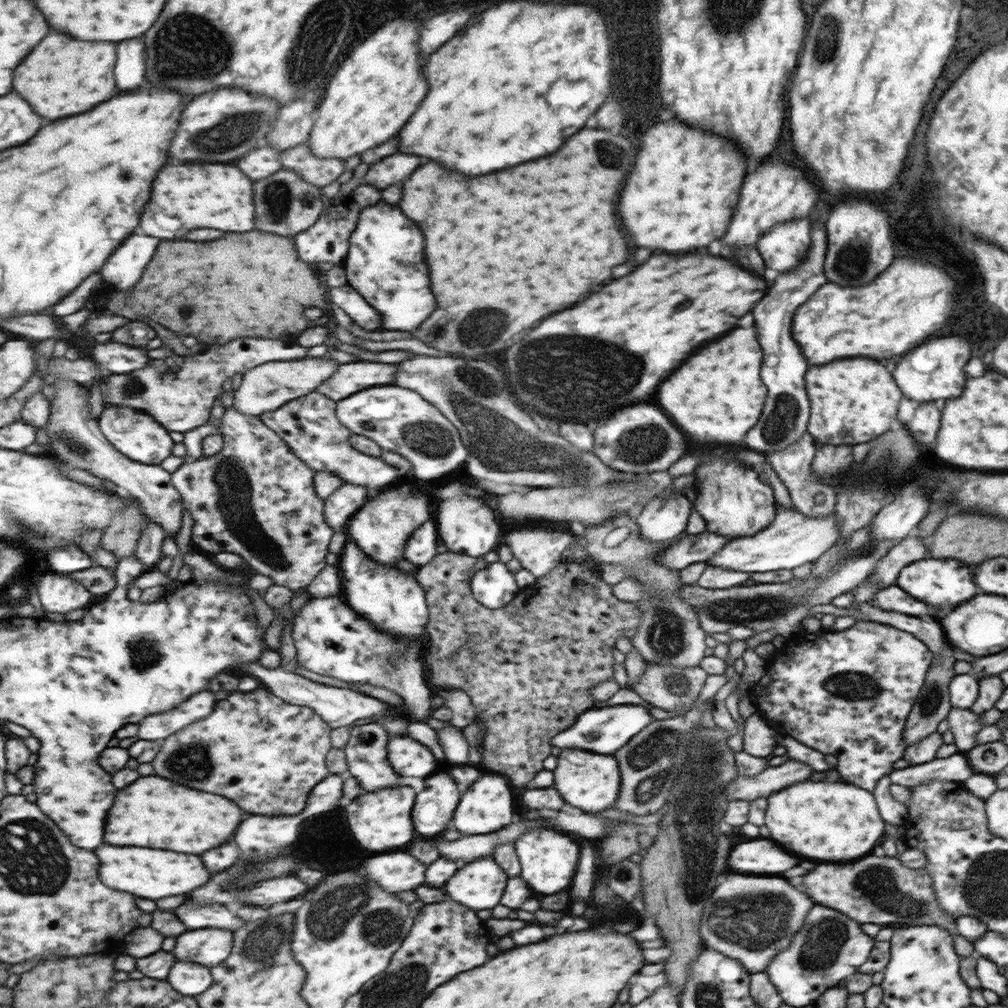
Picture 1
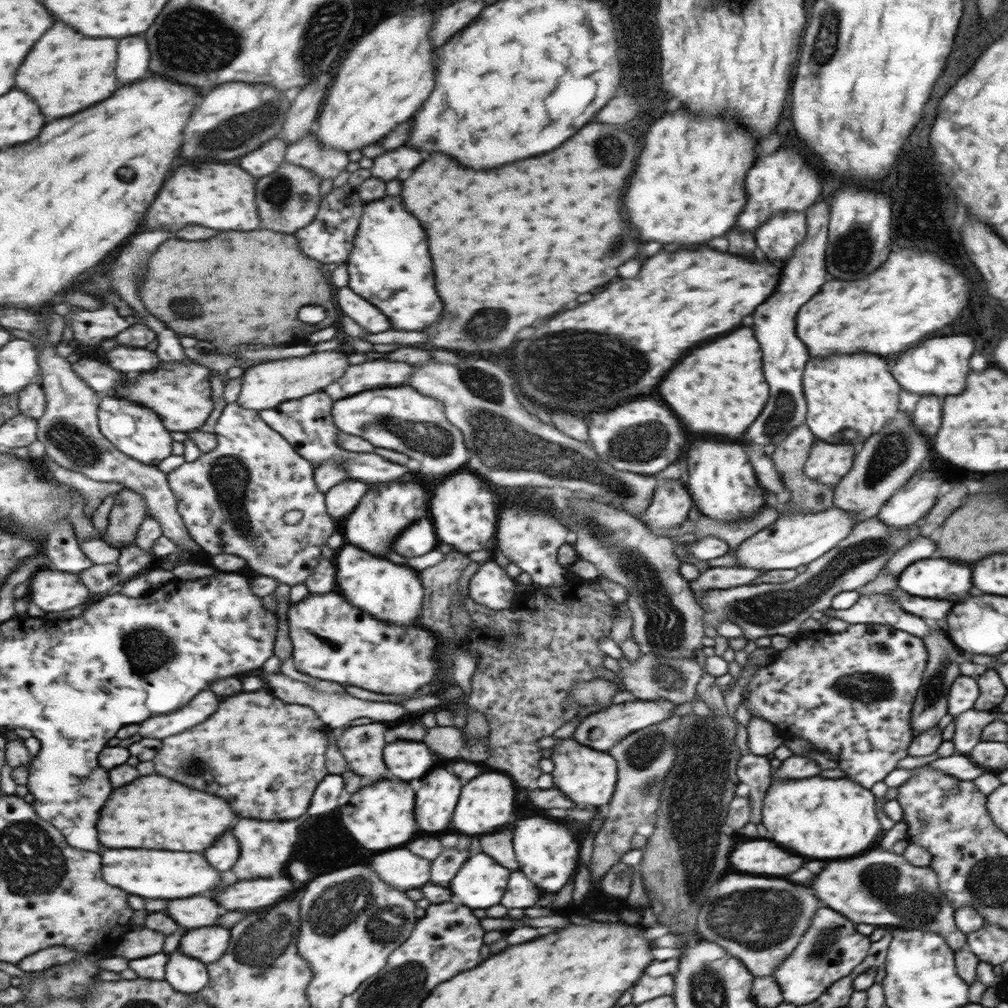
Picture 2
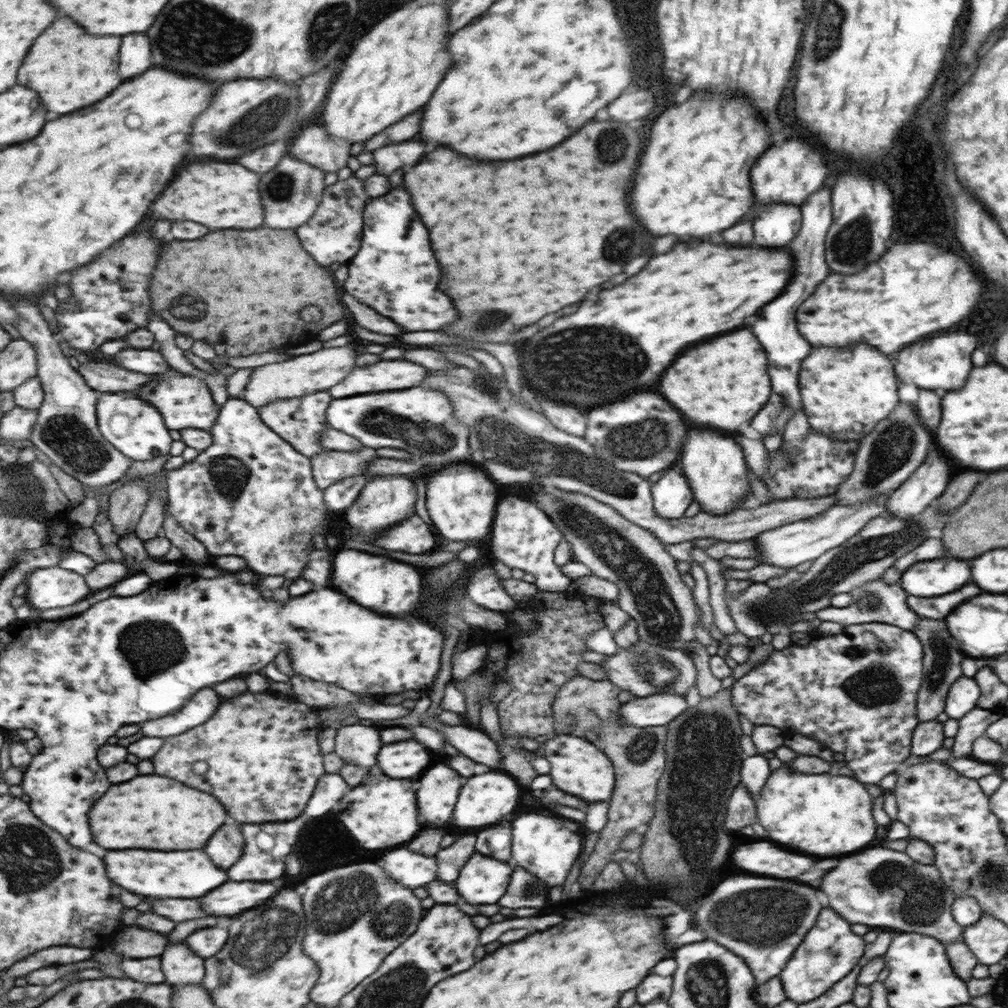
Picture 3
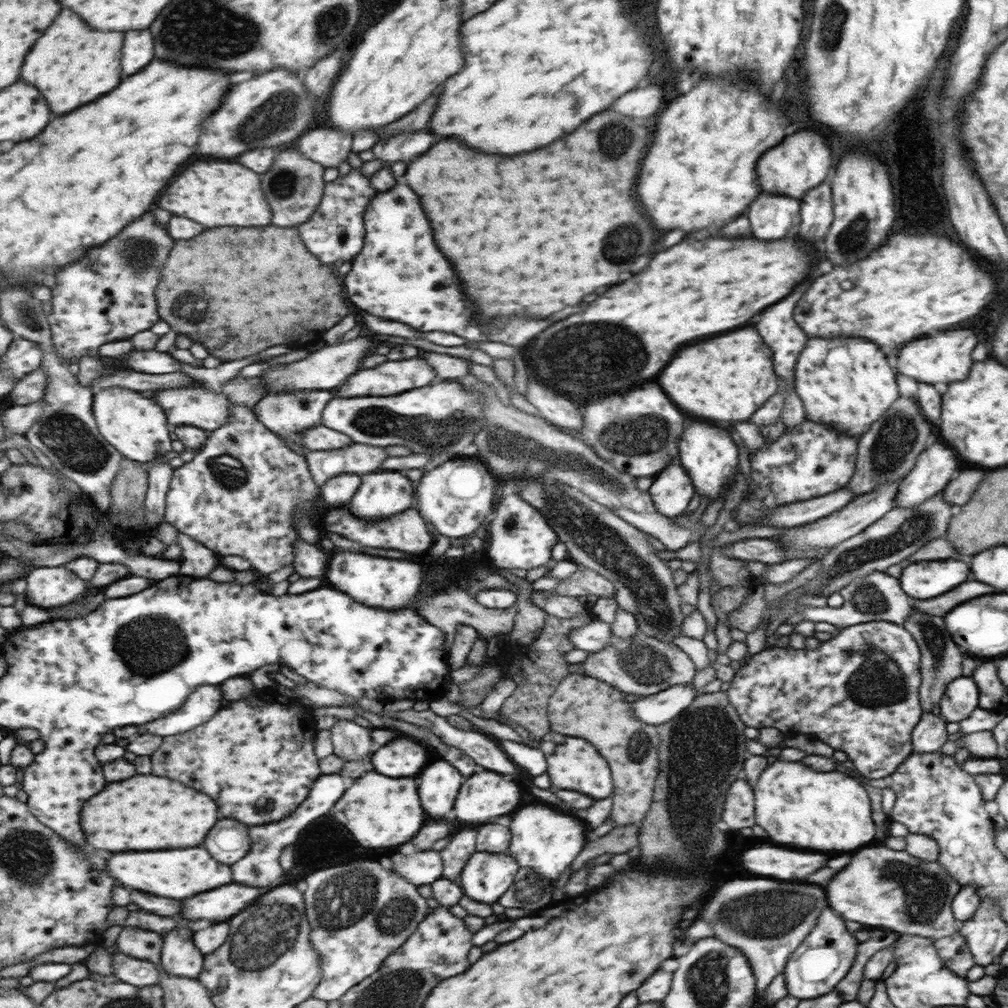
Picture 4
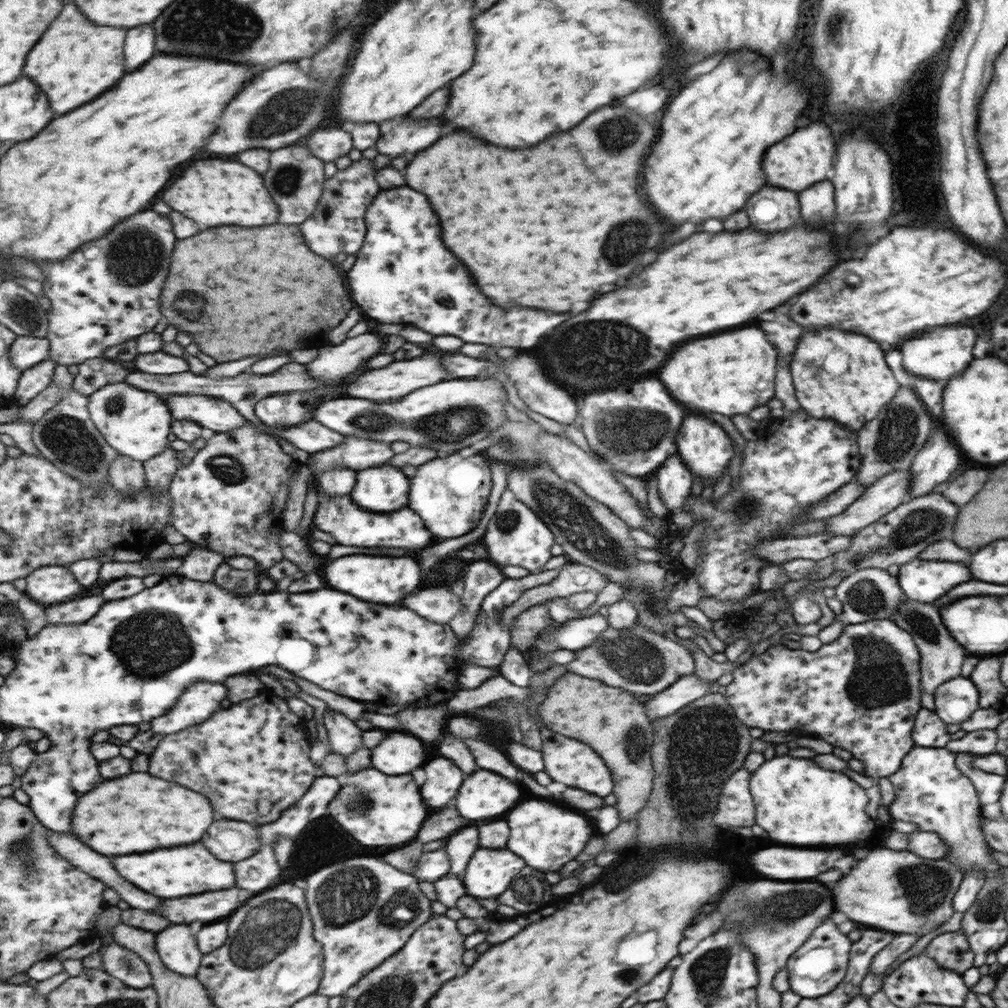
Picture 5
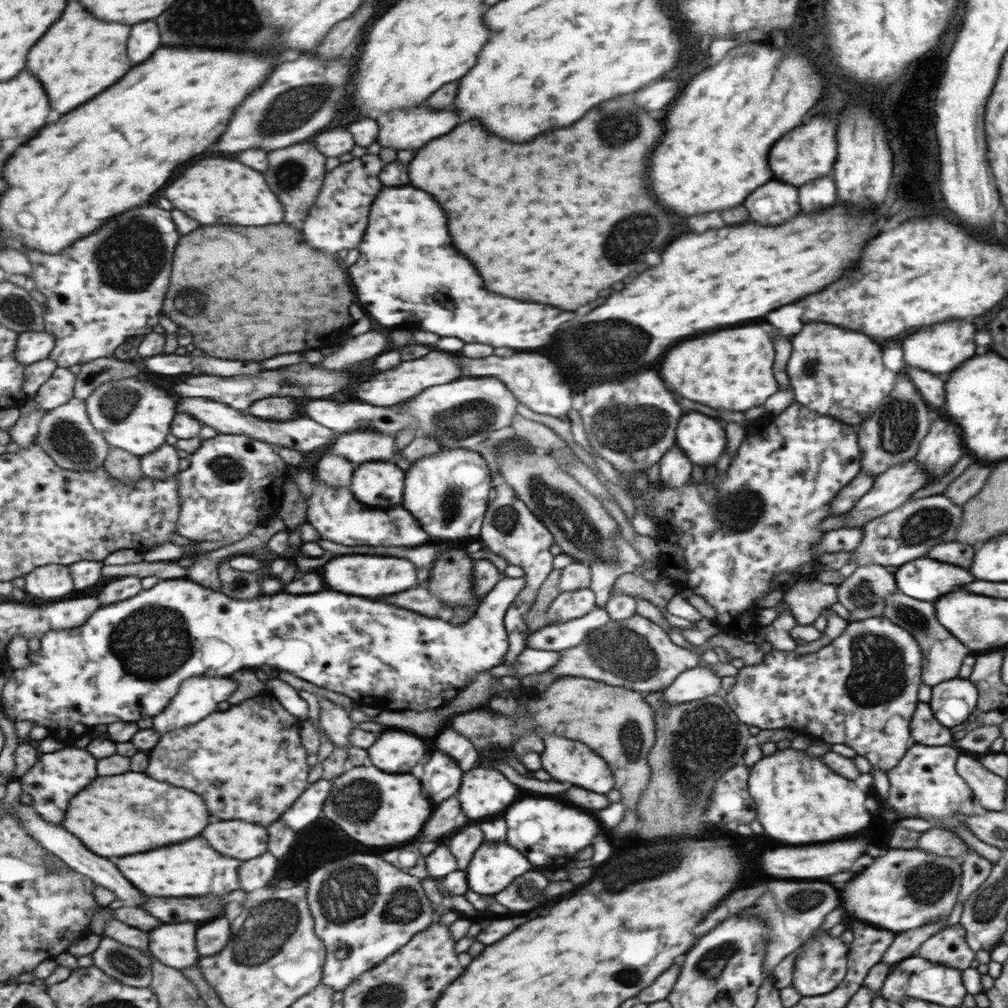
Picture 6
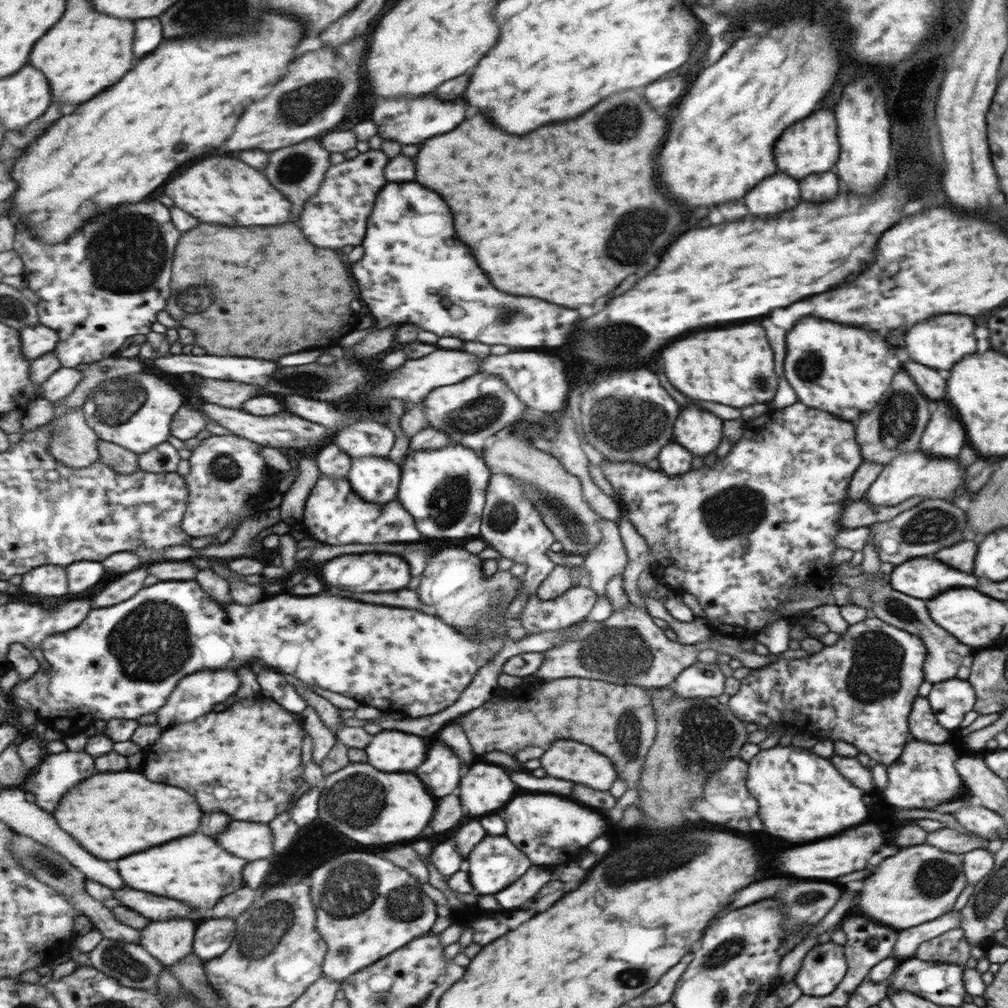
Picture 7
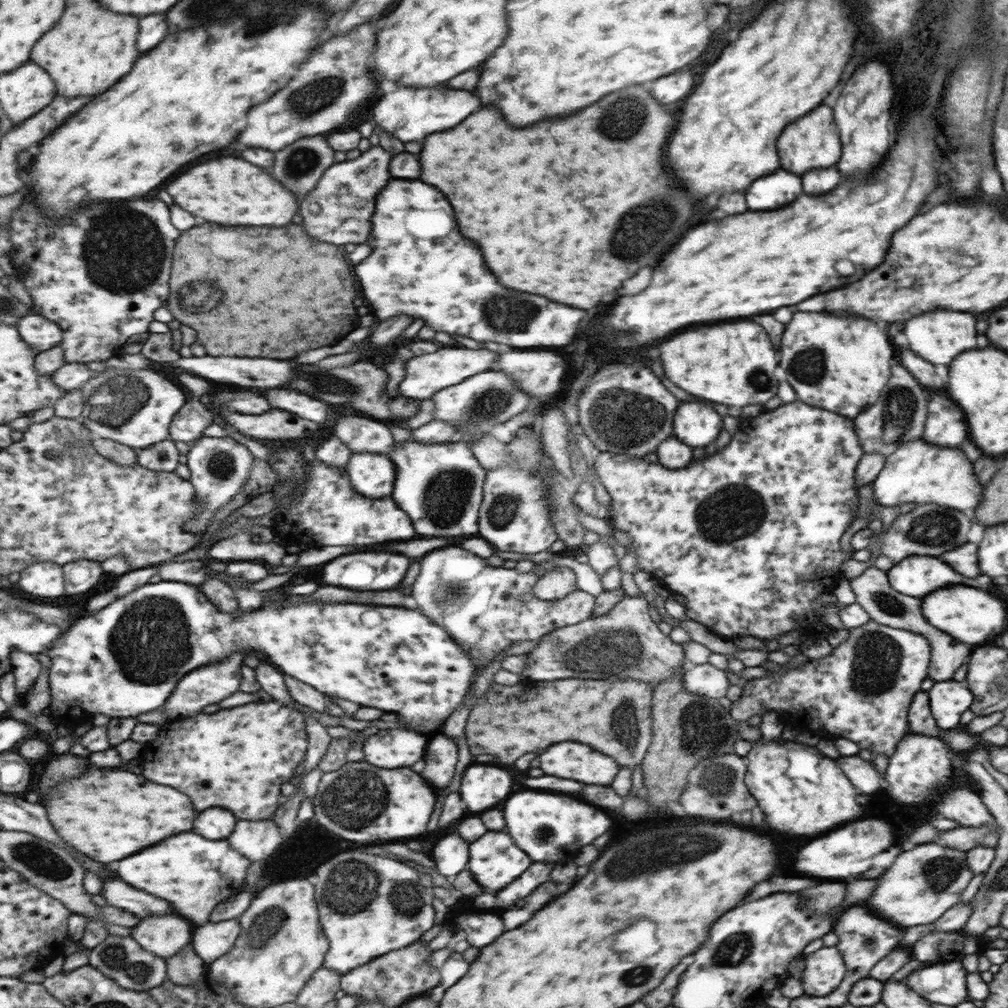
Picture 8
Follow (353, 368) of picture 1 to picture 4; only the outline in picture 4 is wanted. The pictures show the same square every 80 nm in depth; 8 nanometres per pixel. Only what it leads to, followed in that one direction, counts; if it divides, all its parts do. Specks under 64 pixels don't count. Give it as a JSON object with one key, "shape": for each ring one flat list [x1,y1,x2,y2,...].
{"shape":[[423,358,385,362,351,376,337,396,391,396,433,384,437,372]]}

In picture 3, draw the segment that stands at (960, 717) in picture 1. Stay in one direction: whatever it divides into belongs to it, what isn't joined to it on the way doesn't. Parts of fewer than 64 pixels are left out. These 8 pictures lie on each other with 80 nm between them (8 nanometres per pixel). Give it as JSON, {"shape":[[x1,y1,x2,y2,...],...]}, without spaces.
{"shape":[[976,706,967,715,963,715,958,720,958,729,953,736,953,744,950,748,950,757,960,758,968,757,971,752,971,745,975,738,983,735,985,729,999,720,1001,711,992,711,990,709,982,709]]}

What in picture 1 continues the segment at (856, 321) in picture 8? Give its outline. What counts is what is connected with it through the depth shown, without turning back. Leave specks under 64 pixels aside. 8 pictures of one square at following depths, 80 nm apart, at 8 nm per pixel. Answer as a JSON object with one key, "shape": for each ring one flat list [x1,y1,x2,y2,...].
{"shape":[[845,358,812,366,805,374,805,388,811,398,807,432,823,444,861,444,883,434,895,418,901,398,891,374,869,358]]}

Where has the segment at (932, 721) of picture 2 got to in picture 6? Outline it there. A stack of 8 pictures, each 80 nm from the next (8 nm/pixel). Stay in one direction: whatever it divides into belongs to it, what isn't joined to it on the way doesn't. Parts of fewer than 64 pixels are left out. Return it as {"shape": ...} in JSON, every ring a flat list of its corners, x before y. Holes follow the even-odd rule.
{"shape":[[901,592,889,593,884,602,885,608,881,612,881,617,899,625,899,628,906,629,917,641,921,654,923,654,923,662,928,662,927,664,921,664,921,682,927,684,927,686,934,687,936,684,957,677,961,660,969,654,969,650,961,642,957,642,941,624,937,624,931,602,913,600,909,596,901,594],[937,662,941,662,941,664,937,664]]}

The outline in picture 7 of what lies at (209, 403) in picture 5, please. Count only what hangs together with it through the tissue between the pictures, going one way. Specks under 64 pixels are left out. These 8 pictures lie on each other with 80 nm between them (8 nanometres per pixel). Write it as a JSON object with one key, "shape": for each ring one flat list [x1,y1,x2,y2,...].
{"shape":[[203,404,200,410,212,425,224,427,235,435,243,436,253,442,273,448,303,449,307,446,315,446,323,440,323,436,329,436,329,430,321,424,301,418,287,410,273,416,255,416,245,409,225,408,220,404]]}

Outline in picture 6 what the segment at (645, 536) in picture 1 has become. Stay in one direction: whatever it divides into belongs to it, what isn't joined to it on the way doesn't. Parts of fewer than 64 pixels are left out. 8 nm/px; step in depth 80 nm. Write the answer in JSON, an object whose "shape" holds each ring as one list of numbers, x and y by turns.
{"shape":[[670,448,658,460,659,480,663,486,681,490,690,482,692,464,685,453,680,448]]}

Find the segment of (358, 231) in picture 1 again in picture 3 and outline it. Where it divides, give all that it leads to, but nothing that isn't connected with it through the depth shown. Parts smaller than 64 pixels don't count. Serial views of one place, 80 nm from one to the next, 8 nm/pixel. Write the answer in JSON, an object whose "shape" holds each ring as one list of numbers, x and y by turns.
{"shape":[[399,186,387,196,370,199,364,220,362,247,348,262,349,280,345,282,345,290,409,332,441,330,457,322,459,312,451,296,439,290,443,270,433,252,429,230,417,214,407,188]]}

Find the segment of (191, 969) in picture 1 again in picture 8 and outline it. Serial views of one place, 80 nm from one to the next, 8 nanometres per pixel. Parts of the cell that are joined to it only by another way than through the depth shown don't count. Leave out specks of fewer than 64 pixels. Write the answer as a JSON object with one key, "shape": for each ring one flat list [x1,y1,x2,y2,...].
{"shape":[[153,916,153,918,143,918,139,926,134,926,132,937,141,944,142,948,166,960,179,954,191,942,193,926,177,916,157,916,157,918]]}

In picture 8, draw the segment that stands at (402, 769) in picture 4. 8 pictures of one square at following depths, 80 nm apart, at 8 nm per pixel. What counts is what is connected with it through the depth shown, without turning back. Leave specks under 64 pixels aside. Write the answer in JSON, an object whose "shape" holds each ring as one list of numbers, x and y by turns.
{"shape":[[381,730,365,742,367,762,381,768,413,766,423,760,429,740,411,730]]}

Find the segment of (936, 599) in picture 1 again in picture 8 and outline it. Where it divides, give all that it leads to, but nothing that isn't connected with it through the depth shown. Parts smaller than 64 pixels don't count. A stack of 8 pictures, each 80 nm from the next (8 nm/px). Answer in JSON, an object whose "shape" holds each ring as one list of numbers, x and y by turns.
{"shape":[[910,556,893,563,886,572,891,588,903,592,907,596,925,596,937,588,945,588,949,584,965,584,973,588,983,588,983,592,991,586,987,576,979,578,963,578,955,570,951,570,943,561,929,556]]}

